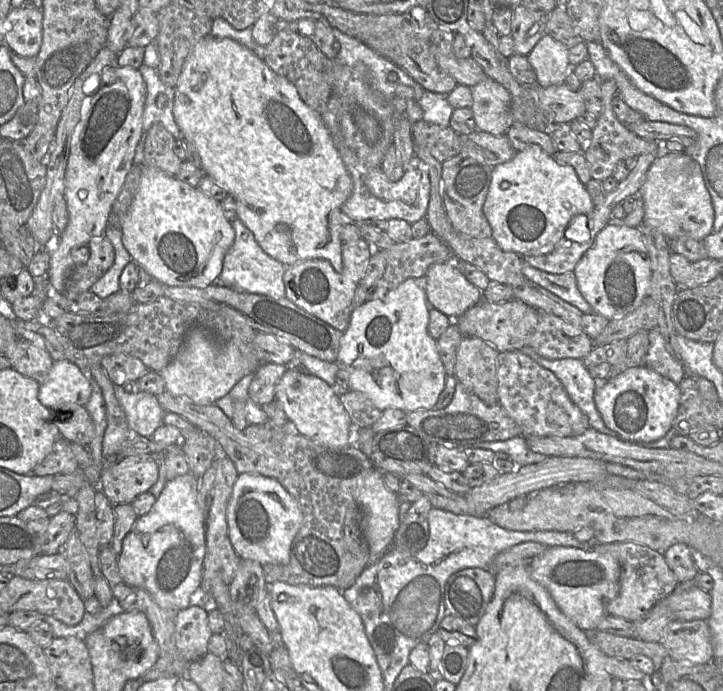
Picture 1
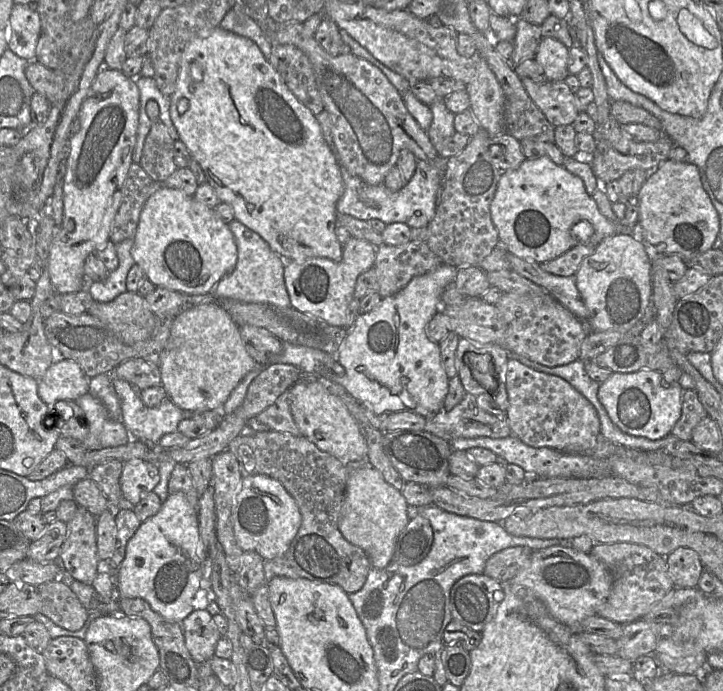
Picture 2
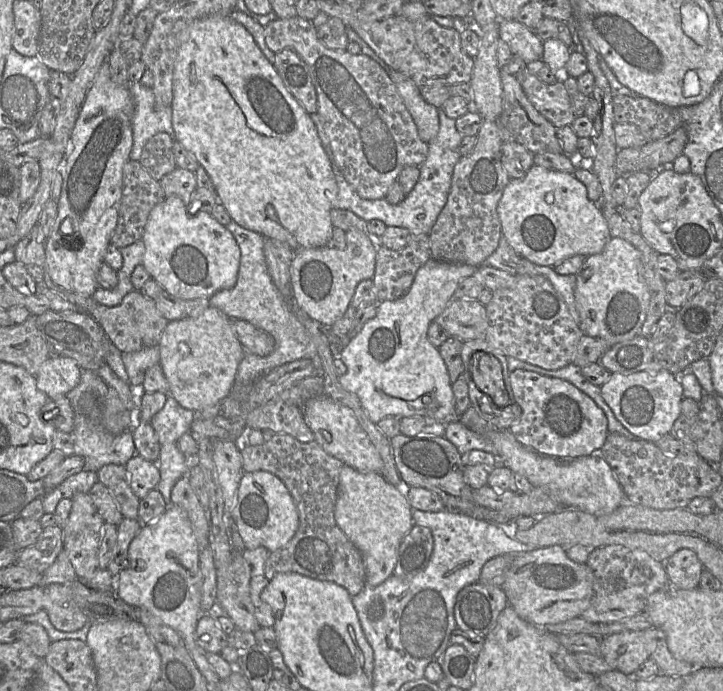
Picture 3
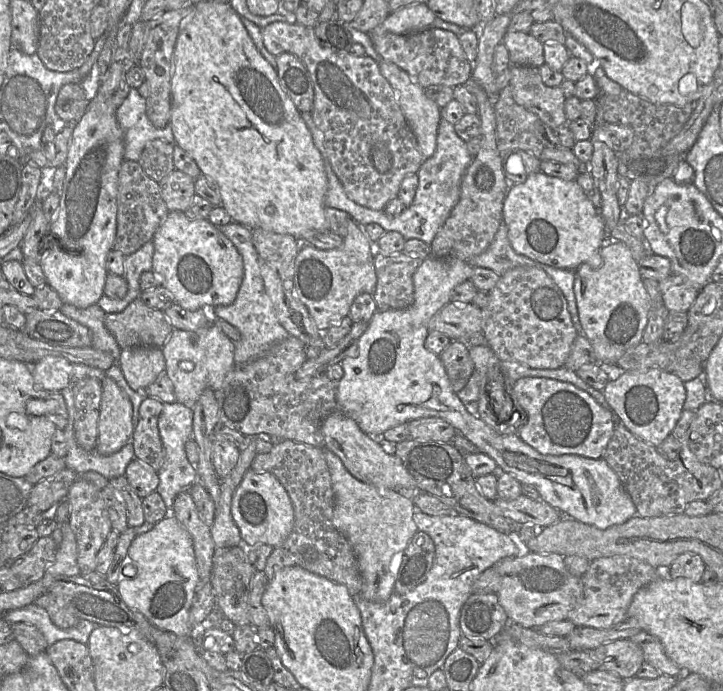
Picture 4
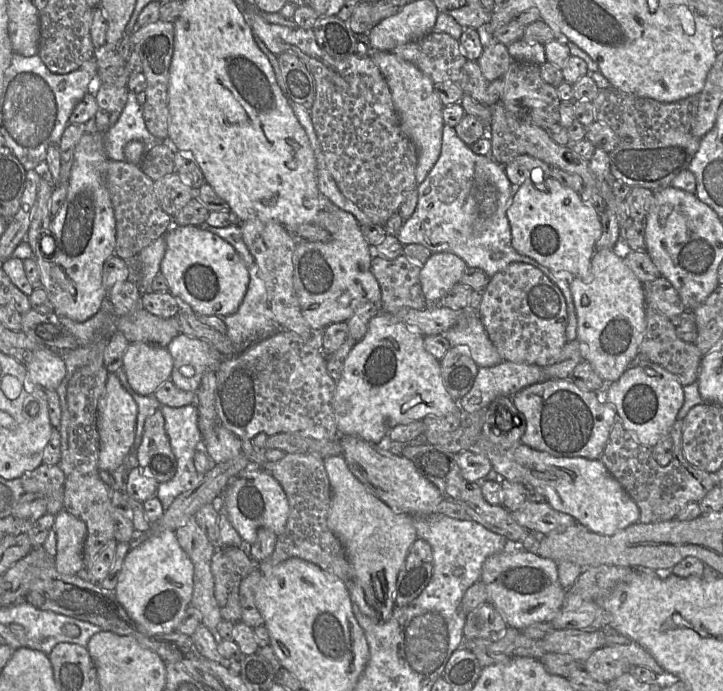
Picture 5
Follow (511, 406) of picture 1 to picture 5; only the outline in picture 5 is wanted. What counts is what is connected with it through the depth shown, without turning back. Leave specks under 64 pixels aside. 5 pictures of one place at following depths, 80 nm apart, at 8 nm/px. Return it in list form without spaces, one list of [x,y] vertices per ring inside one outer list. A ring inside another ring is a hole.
[[[546,379],[517,392],[512,401],[525,418],[525,431],[521,443],[528,447],[557,457],[600,458],[617,419],[613,406],[601,399],[599,393],[583,390],[571,379]]]

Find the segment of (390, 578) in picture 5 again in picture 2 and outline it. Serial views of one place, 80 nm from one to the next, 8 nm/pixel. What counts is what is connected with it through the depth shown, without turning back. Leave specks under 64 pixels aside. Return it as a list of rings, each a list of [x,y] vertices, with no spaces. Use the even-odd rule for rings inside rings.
[[[365,461],[364,466],[360,466],[351,472],[347,479],[338,528],[348,542],[361,548],[366,553],[371,567],[384,569],[391,563],[397,539],[409,522],[407,508],[408,504],[402,493],[389,485],[382,475]]]

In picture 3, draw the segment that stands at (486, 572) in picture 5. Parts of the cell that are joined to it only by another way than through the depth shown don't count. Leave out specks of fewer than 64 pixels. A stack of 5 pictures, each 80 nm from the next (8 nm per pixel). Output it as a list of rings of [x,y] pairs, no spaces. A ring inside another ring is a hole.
[[[553,545],[516,554],[500,587],[521,619],[546,629],[581,616],[593,599],[593,581],[593,572],[586,563],[572,561],[565,547]]]

